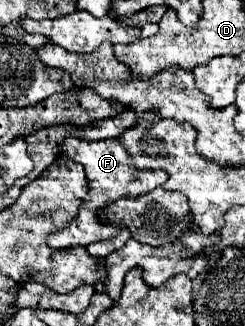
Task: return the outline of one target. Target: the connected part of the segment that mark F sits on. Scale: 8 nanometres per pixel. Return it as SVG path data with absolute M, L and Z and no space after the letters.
M70 136L70 138L66 138L62 142L62 154L68 156L70 160L74 160L74 162L80 162L84 166L90 188L118 188L118 190L122 188L122 192L134 190L136 196L140 196L140 194L146 194L146 192L162 186L168 180L166 172L138 170L132 164L126 148L116 138L100 140L100 142L88 142L88 140L80 140L80 138Z

